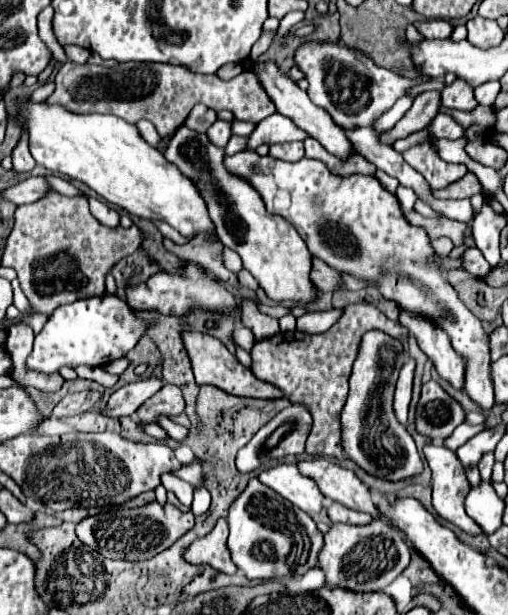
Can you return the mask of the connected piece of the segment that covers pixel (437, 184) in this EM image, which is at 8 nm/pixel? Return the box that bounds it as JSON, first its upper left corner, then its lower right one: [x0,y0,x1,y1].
[404,143,466,189]

